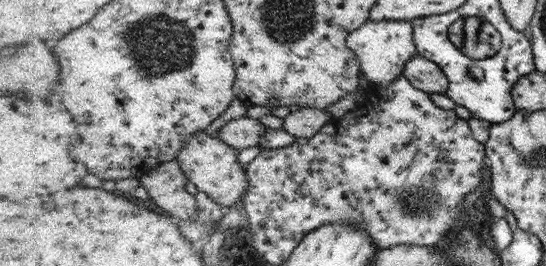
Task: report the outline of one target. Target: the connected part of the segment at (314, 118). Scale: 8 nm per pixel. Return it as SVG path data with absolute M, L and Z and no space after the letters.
M293 108L284 118L282 129L292 136L308 139L313 136L329 121L333 121L330 112L314 108Z

